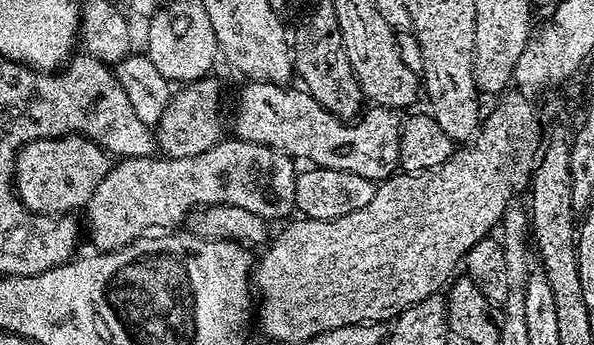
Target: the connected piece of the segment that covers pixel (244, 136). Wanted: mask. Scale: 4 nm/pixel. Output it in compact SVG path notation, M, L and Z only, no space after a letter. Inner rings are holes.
M264 80L246 82L234 104L233 135L237 139L263 144L298 162L310 160L306 162L316 168L348 170L375 182L395 175L399 131L400 116L393 108L370 106L357 118L346 119L333 116L301 87L285 88Z

